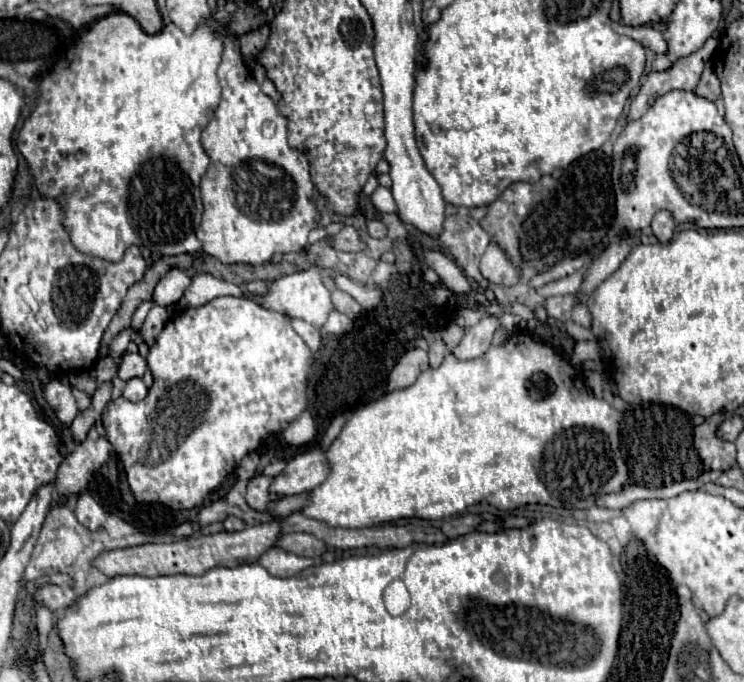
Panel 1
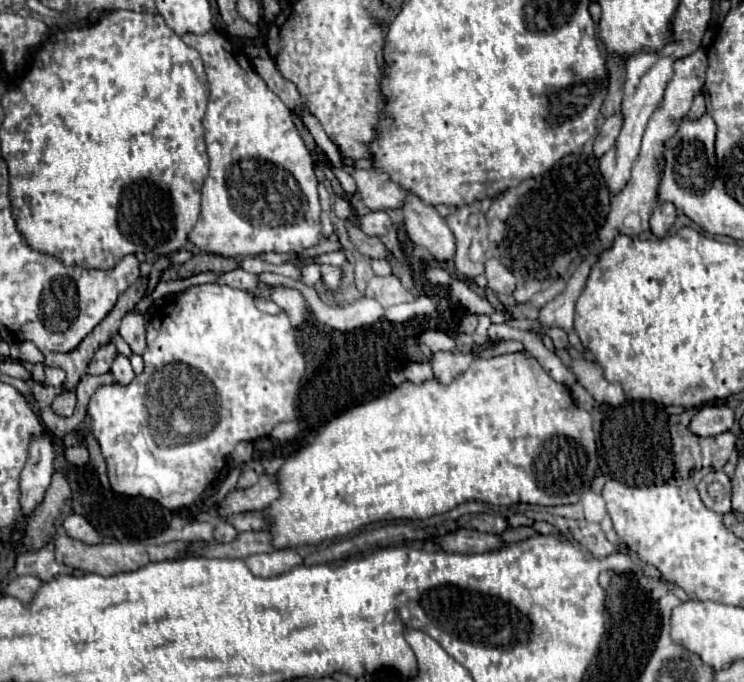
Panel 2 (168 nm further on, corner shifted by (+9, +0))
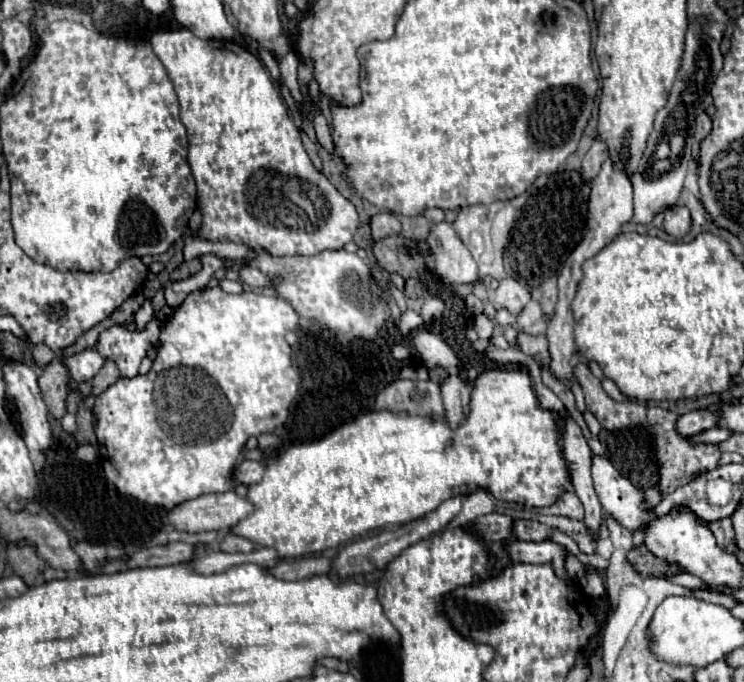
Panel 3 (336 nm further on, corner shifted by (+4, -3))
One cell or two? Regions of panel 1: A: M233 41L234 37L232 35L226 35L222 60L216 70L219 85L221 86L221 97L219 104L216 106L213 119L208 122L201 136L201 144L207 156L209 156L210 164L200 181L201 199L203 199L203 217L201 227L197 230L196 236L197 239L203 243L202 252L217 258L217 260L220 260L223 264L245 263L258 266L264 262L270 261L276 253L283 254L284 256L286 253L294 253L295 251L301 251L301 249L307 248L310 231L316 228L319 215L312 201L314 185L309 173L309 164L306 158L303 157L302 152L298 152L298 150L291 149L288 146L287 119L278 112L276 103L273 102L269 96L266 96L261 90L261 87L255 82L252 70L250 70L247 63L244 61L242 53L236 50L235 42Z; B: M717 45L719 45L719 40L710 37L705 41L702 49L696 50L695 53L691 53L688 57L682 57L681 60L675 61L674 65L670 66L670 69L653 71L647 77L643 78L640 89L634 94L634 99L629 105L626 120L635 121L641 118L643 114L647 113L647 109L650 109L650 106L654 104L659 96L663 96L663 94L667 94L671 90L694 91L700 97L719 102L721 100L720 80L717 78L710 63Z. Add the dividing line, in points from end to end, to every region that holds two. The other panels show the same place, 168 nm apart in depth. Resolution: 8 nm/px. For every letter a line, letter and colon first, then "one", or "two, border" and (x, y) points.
A: one
B: two, border (709, 61), (704, 65), (694, 91)

